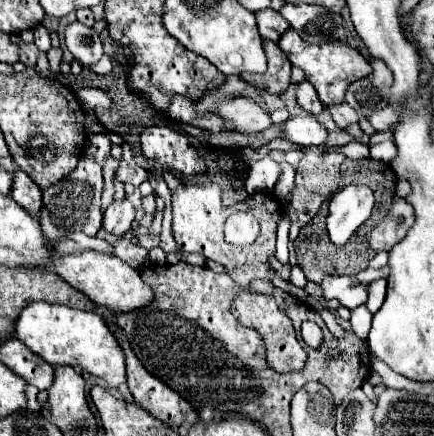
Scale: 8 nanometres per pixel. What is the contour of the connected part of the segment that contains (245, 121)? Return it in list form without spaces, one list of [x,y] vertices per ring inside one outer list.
[[[233,97],[223,99],[221,107],[217,109],[217,115],[225,121],[235,125],[237,133],[257,133],[271,125],[271,117],[265,107],[261,107],[257,101],[247,97]]]

